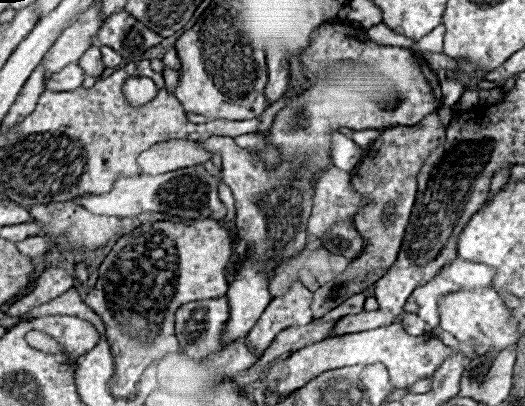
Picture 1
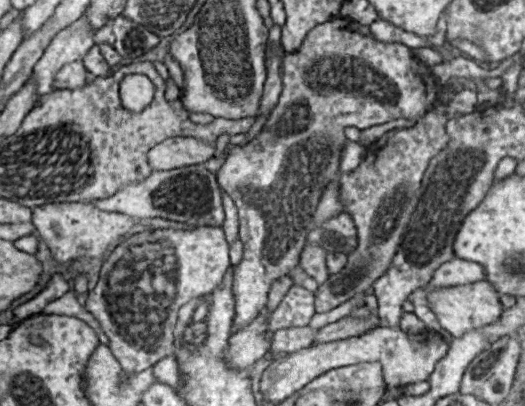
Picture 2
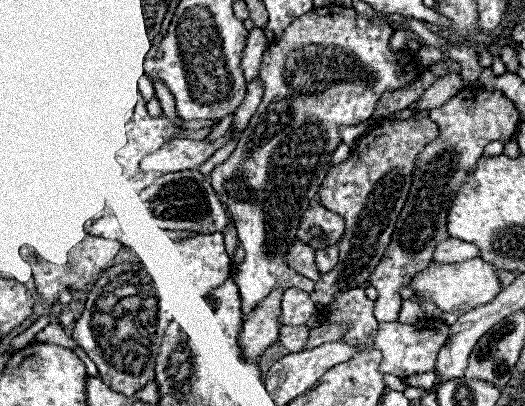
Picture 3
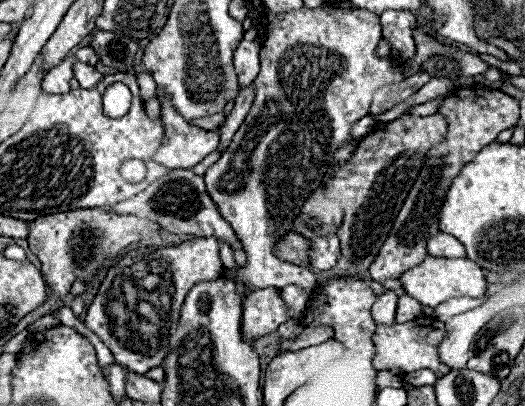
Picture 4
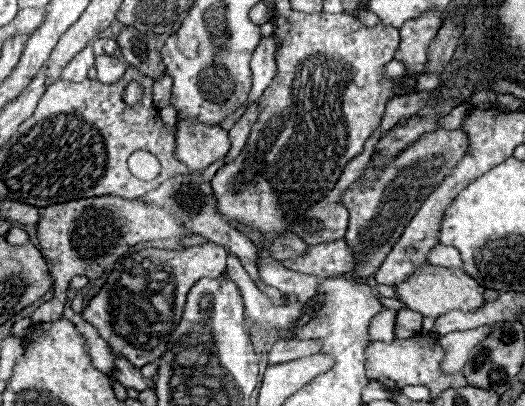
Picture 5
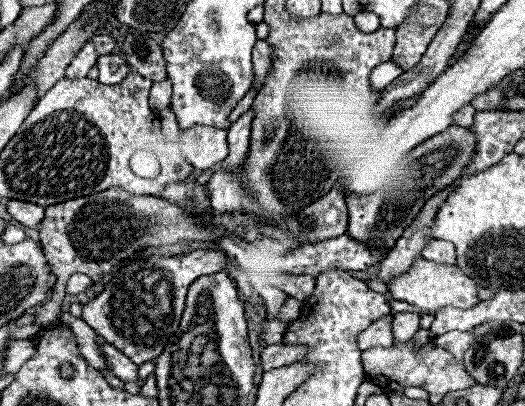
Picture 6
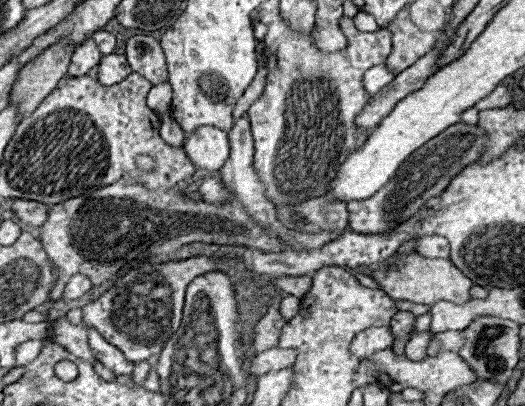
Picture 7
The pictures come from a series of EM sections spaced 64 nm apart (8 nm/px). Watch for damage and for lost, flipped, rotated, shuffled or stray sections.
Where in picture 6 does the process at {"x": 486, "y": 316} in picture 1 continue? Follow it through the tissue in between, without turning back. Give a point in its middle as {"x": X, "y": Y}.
{"x": 430, "y": 286}

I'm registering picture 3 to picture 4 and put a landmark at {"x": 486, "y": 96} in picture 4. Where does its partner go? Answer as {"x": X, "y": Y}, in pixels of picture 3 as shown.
{"x": 487, "y": 99}

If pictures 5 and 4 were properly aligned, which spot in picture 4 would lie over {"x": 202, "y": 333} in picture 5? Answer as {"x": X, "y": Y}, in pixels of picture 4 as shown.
{"x": 202, "y": 334}

